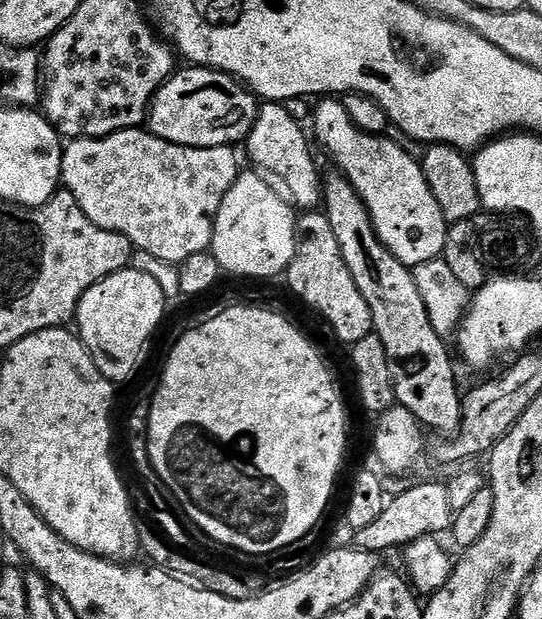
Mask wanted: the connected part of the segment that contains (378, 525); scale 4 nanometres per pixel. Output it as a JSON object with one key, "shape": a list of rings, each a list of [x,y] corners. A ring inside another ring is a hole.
{"shape":[[[441,480],[427,481],[424,485],[415,485],[404,493],[399,493],[388,500],[381,516],[369,523],[369,527],[358,530],[354,534],[354,544],[366,549],[369,553],[383,555],[386,549],[399,549],[411,545],[422,537],[435,537],[439,533],[446,534],[451,528],[453,514],[449,507],[449,491]]]}

